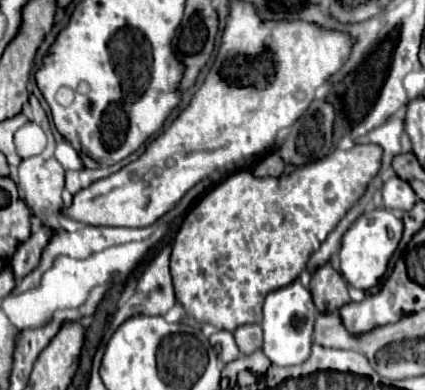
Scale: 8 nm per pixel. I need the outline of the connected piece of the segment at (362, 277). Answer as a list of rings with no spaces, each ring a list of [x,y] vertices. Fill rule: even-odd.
[[[372,210],[368,214],[362,214],[342,238],[340,272],[344,280],[358,290],[374,288],[386,274],[388,262],[396,252],[400,238],[402,238],[402,220],[396,218],[390,210]]]

